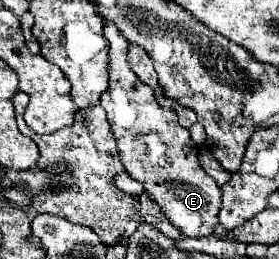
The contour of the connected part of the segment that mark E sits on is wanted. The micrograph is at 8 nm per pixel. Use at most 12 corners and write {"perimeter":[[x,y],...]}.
{"perimeter":[[108,19],[106,111],[126,173],[188,237],[214,235],[220,187],[176,111],[128,65]]}

